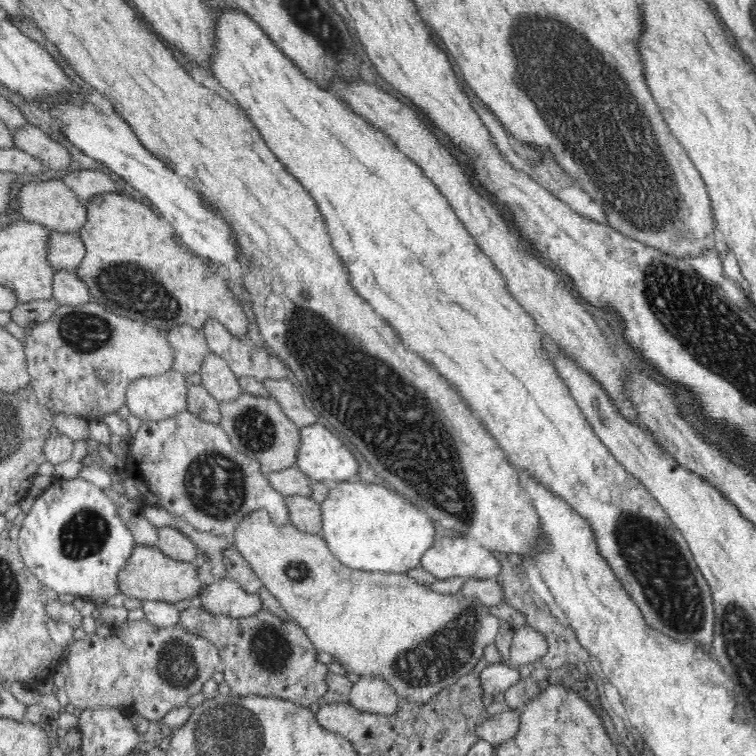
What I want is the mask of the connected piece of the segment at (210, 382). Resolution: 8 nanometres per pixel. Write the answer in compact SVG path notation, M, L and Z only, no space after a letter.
M217 354L202 356L199 374L203 387L218 401L230 401L242 394L237 376Z

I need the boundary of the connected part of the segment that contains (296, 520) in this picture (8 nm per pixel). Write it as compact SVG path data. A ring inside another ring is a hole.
M286 497L286 509L290 524L298 530L312 534L322 535L322 513L320 504L310 497Z

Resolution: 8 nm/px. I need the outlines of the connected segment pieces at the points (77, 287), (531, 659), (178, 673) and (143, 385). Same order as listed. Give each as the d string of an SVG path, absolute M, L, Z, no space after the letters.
M55 271L52 279L53 299L60 306L76 306L93 302L88 287L75 271Z
M522 626L513 632L510 658L513 666L535 664L548 652L546 639L535 628Z
M139 618L109 629L108 636L86 635L80 640L73 639L68 645L70 650L64 660L68 663L69 673L61 695L72 703L77 711L99 706L123 706L125 713L128 710L138 710L148 720L160 720L169 710L186 705L187 698L200 693L203 684L212 678L216 670L222 669L217 647L179 624L162 628L152 626Z
M170 369L158 376L133 380L126 387L125 404L142 421L160 421L187 410L185 375Z

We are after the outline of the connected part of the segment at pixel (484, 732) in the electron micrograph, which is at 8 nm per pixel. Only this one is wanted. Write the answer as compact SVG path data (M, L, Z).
M506 708L501 713L488 716L478 724L475 733L478 738L492 745L508 743L519 731L519 720L520 715L517 709Z

